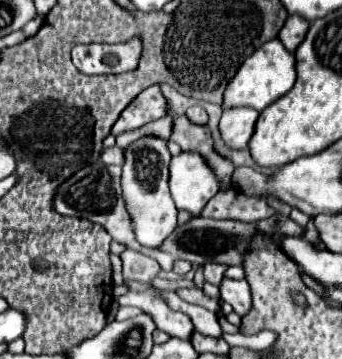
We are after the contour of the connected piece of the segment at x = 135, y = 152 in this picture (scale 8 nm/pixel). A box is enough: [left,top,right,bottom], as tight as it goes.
[123,137,177,249]

